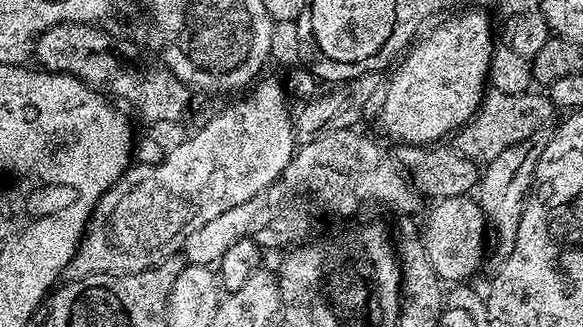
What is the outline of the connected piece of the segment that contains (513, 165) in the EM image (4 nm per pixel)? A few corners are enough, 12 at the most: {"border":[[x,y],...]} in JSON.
{"border":[[532,134],[483,167],[478,203],[497,259],[518,236],[548,140]]}

